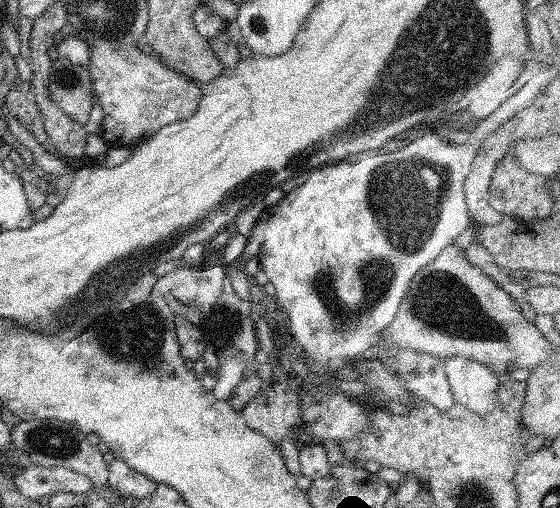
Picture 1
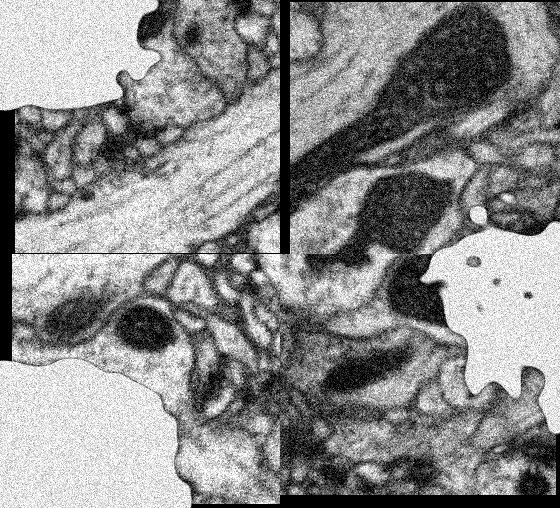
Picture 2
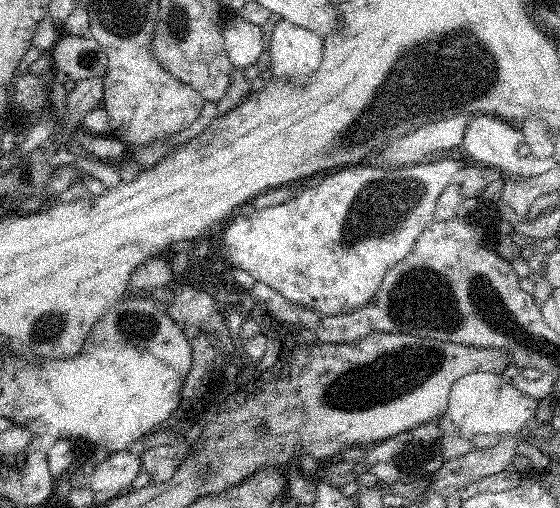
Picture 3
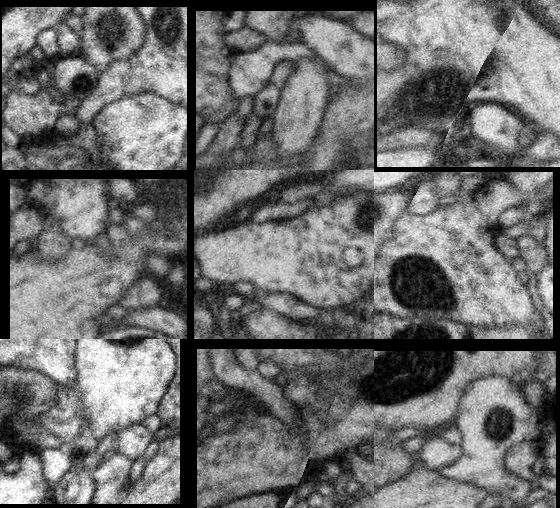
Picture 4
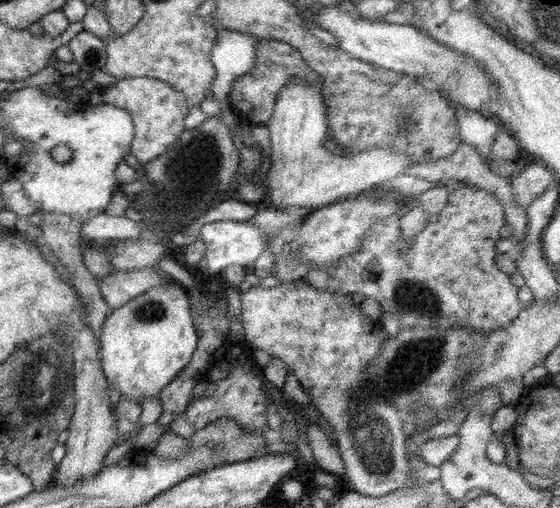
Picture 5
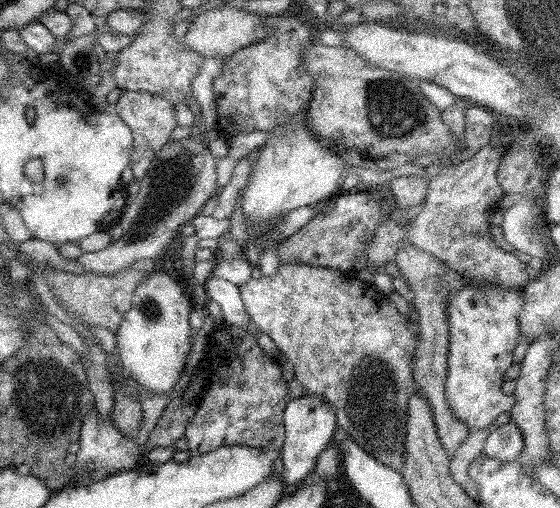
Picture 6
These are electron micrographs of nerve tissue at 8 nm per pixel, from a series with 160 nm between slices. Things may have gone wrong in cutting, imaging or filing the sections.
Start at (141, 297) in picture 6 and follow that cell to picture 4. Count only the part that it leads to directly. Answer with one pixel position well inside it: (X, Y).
(124, 364)

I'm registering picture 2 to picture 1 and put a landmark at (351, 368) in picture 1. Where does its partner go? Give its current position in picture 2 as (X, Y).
(338, 353)

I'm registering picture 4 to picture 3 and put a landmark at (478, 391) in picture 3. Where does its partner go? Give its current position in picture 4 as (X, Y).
(486, 398)

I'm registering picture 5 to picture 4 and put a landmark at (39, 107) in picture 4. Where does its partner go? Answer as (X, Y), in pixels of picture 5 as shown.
(46, 83)

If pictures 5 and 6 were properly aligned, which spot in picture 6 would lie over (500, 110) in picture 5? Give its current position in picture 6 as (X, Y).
(482, 91)

